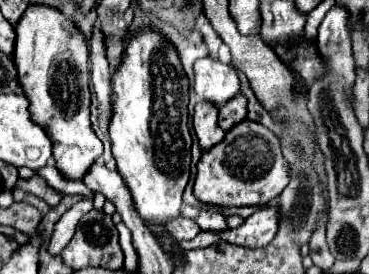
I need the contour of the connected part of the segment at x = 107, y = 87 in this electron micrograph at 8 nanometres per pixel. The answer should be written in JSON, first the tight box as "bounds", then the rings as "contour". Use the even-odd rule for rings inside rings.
{"bounds":[91,27,111,125],"contour":[[[93,27],[91,35],[91,81],[99,99],[99,125],[109,125],[111,117],[111,67],[105,55],[103,31]]]}

